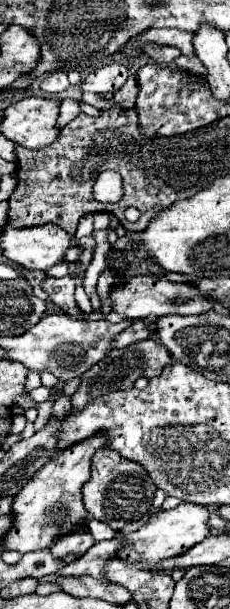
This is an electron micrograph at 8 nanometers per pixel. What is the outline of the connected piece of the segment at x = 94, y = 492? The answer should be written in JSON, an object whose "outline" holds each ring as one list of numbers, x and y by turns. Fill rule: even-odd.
{"outline":[[105,447,99,449,97,455,93,457,91,479,83,487,83,503,85,509,95,519,107,523,115,531,121,531,127,523,137,521,141,515,145,515,151,509,155,491,157,491,155,483,151,483,149,473,143,467,139,467,139,463,121,459,117,451,109,451,109,447]]}

